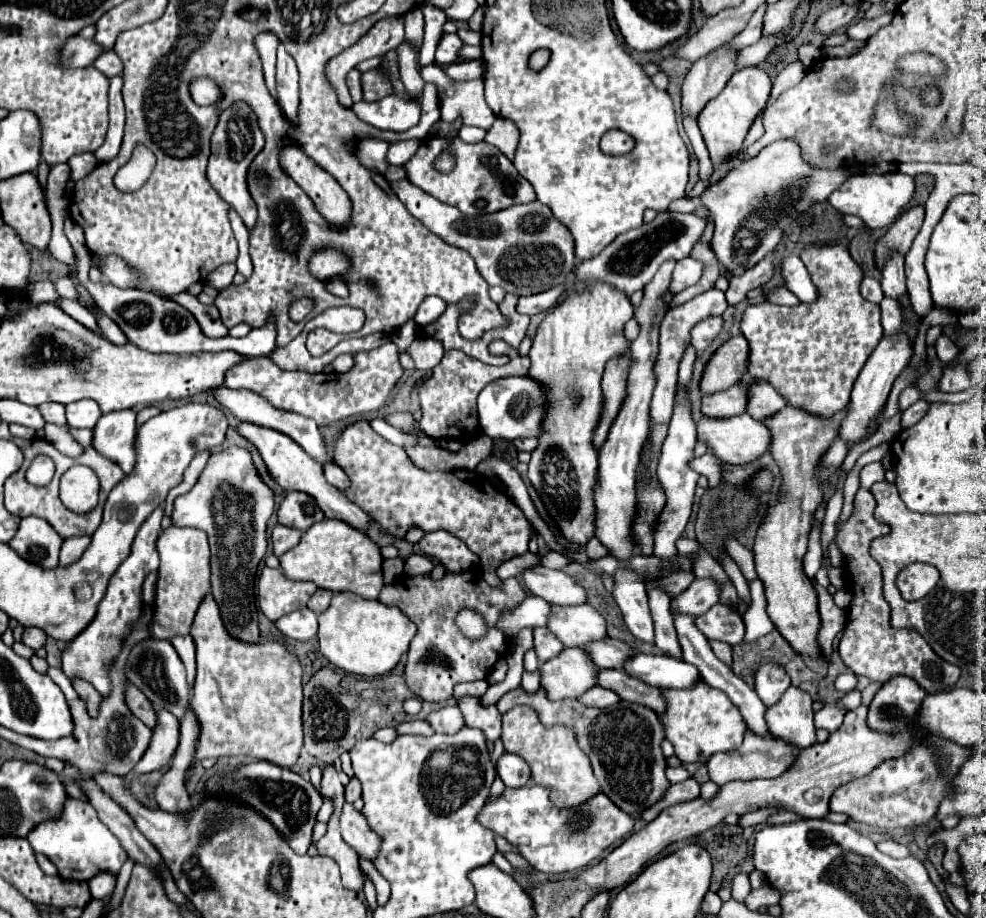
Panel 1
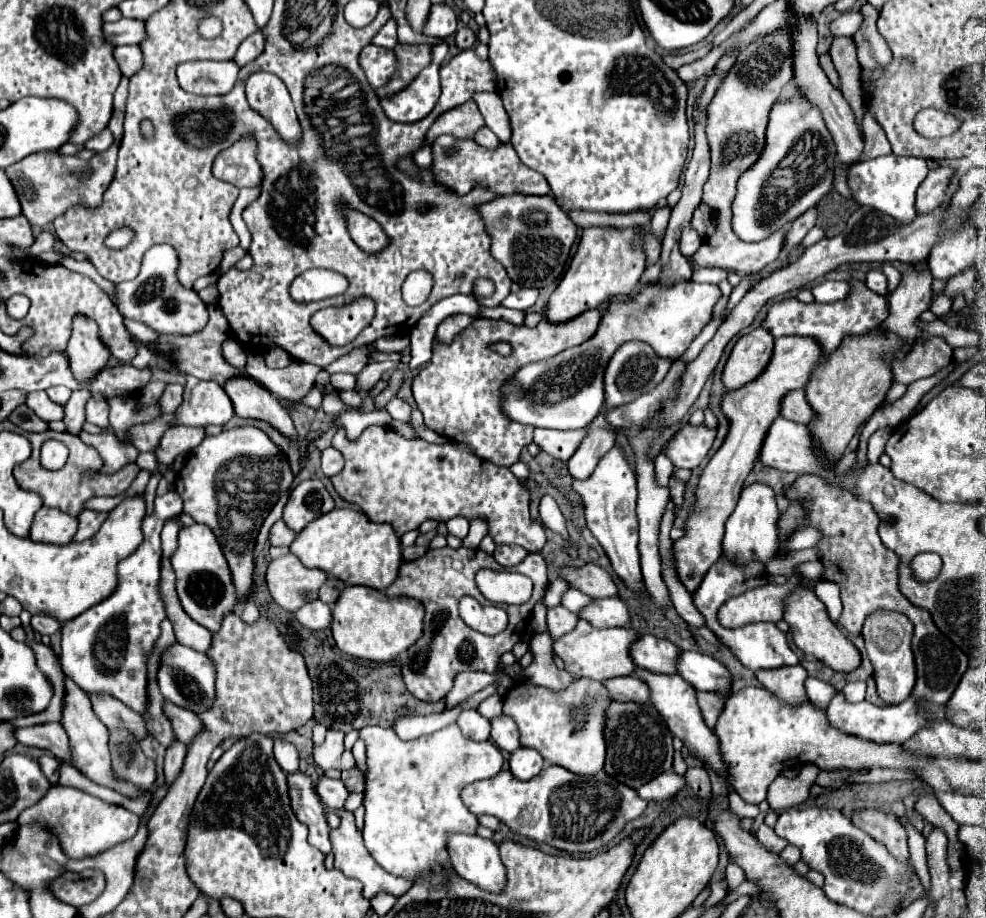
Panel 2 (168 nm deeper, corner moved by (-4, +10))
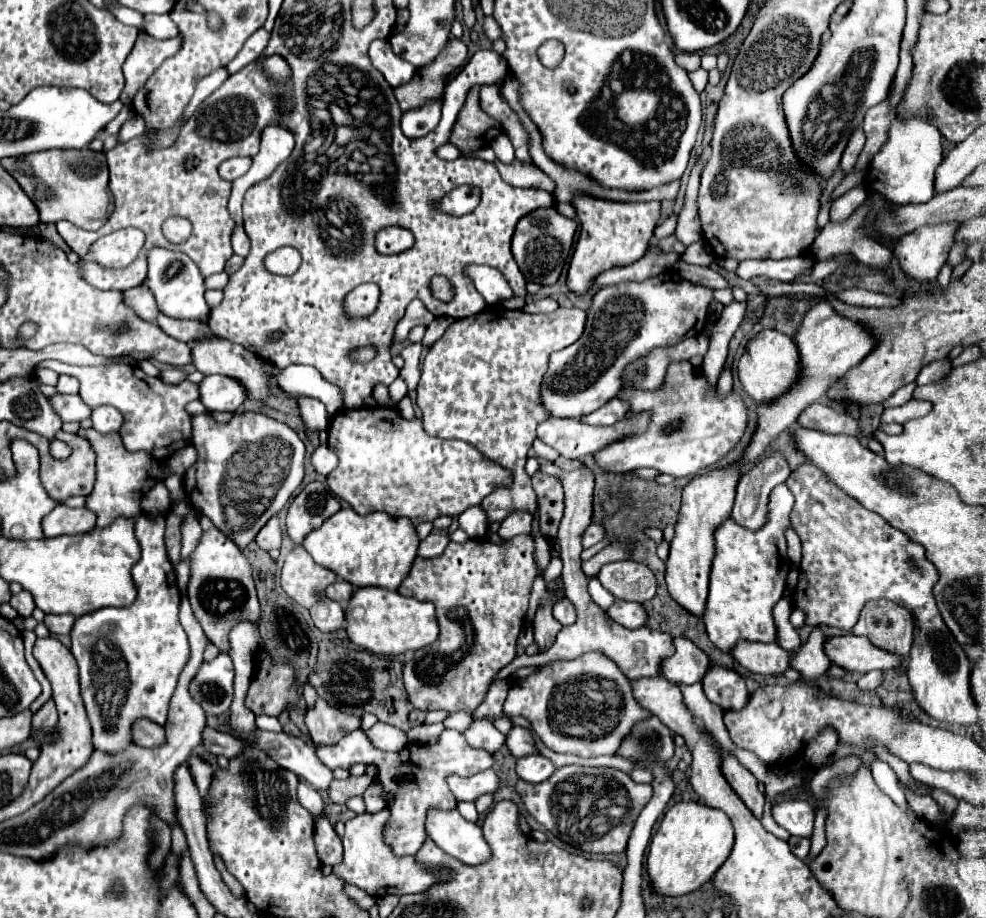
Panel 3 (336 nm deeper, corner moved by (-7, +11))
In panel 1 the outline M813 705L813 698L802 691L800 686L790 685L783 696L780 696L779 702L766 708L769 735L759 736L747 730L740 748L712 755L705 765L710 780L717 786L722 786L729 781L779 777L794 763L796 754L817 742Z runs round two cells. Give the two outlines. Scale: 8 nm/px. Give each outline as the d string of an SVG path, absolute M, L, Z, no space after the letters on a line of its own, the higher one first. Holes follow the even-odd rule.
M790 685L779 702L766 708L769 735L787 743L794 754L817 742L814 725L814 700L800 686Z
M750 730L745 732L745 738L740 748L724 751L712 755L706 763L706 769L711 781L717 786L725 785L729 781L751 781L760 778L775 778L783 774L794 763L796 754L787 743L775 740L773 736L759 736Z

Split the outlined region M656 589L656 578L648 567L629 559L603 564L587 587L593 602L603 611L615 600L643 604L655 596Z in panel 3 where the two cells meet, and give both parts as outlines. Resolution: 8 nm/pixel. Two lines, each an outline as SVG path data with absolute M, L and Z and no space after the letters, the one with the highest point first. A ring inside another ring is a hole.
M629 559L603 564L596 578L617 600L643 604L656 594L654 574L645 564Z
M596 577L589 579L587 590L593 602L595 602L597 606L600 606L600 609L603 611L608 610L610 605L614 604L615 600L617 600L606 588L602 587L602 584L600 584L600 581L598 581Z

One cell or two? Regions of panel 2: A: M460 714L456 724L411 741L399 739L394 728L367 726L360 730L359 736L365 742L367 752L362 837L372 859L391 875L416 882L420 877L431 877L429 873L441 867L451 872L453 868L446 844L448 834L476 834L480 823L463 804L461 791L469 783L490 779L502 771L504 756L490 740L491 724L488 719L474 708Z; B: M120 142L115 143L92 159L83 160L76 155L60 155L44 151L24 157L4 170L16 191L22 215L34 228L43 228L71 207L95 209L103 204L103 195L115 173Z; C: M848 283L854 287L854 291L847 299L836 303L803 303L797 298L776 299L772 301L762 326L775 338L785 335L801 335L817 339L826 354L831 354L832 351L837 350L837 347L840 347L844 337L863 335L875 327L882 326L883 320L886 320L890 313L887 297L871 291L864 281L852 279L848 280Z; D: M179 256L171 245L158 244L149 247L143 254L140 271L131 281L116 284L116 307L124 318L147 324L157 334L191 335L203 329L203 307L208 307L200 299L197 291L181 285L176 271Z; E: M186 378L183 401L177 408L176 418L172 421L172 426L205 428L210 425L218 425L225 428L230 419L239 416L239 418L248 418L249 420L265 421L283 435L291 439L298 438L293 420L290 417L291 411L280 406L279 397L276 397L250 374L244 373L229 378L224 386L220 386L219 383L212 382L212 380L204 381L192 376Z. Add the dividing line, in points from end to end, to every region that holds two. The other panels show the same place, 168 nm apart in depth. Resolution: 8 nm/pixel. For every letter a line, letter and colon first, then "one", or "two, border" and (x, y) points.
A: two, border (456, 723), (459, 730), (468, 738), (479, 741), (489, 740)
B: one
C: one
D: one
E: two, border (224, 386), (223, 390), (232, 402), (233, 411), (236, 415)

